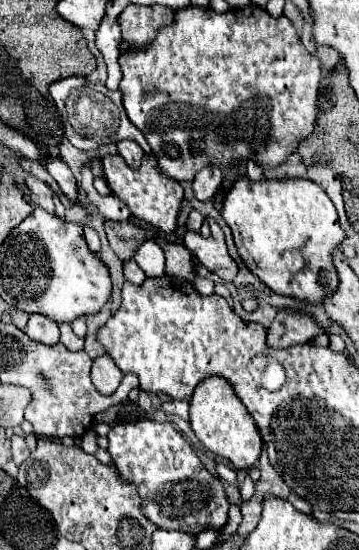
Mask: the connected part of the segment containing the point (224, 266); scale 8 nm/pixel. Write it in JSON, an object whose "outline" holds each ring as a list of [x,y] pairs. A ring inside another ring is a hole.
{"outline":[[[206,216],[206,222],[212,230],[210,238],[202,238],[198,232],[186,232],[184,244],[194,252],[200,264],[204,264],[208,270],[214,270],[224,280],[232,280],[238,274],[238,266],[228,254],[224,232],[214,218]]]}

